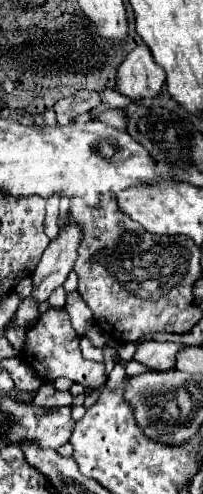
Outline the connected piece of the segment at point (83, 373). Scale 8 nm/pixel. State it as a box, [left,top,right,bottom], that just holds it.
[23,308,105,388]

